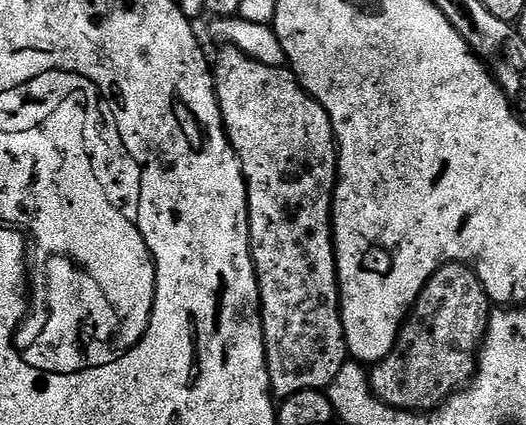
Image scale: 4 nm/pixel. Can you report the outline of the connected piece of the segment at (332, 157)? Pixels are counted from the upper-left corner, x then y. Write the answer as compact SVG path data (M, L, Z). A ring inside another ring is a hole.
M224 46L223 51L216 59L213 59L213 74L215 76L215 96L219 102L219 112L223 114L223 127L227 131L227 140L231 143L231 147L235 150L235 155L239 158L239 164L243 170L243 176L247 182L247 216L249 217L249 225L251 226L251 259L255 262L255 276L259 278L259 301L261 304L261 314L263 316L263 340L265 341L265 349L267 350L267 372L269 373L269 381L271 382L271 390L276 396L286 397L293 393L301 393L302 391L321 391L331 384L333 377L337 377L337 372L341 369L343 363L348 362L349 352L347 349L347 339L343 335L343 320L339 310L339 271L335 268L335 245L333 242L333 200L335 198L335 184L337 176L341 171L341 155L337 150L337 136L335 134L335 125L329 117L326 106L320 103L316 96L308 93L302 82L296 79L290 70L283 67L270 67L269 65L261 65L257 61L253 61L237 50L235 47Z

